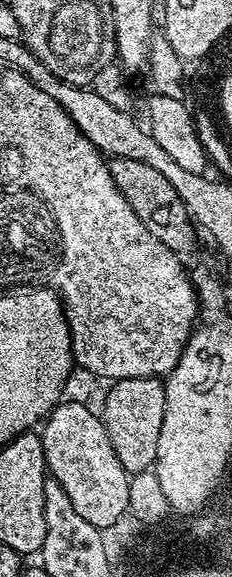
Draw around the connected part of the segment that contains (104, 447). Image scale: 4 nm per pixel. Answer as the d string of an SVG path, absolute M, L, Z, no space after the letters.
M62 401L41 424L46 470L49 478L60 483L76 511L89 524L108 529L128 505L131 475L120 465L102 416L73 401Z

